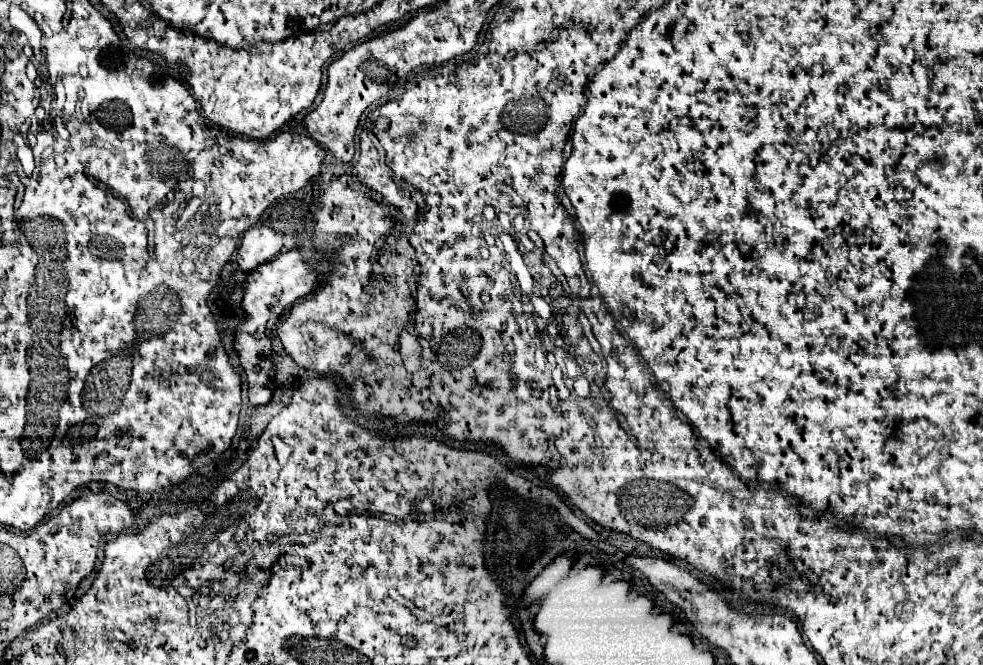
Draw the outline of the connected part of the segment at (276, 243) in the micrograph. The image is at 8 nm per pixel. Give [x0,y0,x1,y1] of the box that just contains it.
[237,226,283,272]

